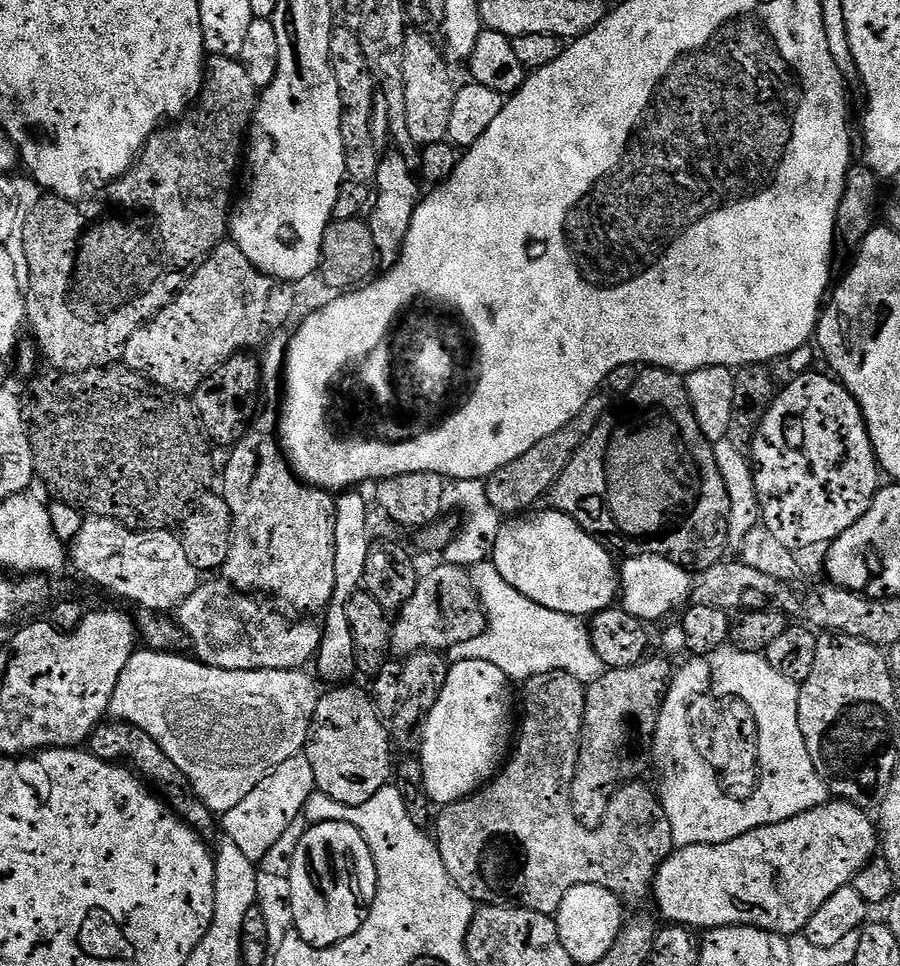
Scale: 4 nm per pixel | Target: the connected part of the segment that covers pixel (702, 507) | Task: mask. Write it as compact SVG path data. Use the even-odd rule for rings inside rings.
M645 367L640 373L640 377L634 388L623 397L624 405L620 409L613 411L598 422L594 434L582 442L578 454L566 466L566 470L558 478L558 482L551 490L551 507L558 512L567 513L568 516L577 521L589 533L601 541L605 548L613 553L624 552L634 554L643 553L646 556L661 556L678 566L695 570L697 573L704 572L710 566L721 563L725 559L724 551L730 544L728 516L730 515L730 494L726 494L726 482L722 482L722 470L718 470L716 461L716 450L706 434L698 426L698 418L694 418L694 410L690 406L690 394L684 385L685 377L678 372L667 372L664 368Z

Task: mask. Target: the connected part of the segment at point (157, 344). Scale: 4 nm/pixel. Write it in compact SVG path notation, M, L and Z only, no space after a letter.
M222 243L212 251L210 258L206 258L206 262L193 274L184 291L170 302L170 306L163 308L149 324L143 324L128 339L124 347L123 367L146 377L157 389L169 394L195 394L198 386L202 386L202 382L206 382L206 378L210 378L210 374L230 357L245 350L259 349L283 329L280 327L291 318L296 308L295 290L291 283L275 280L257 270L236 244Z

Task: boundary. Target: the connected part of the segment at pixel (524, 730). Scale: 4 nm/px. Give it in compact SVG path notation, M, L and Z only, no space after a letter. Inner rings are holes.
M547 672L546 674L538 674L534 678L523 681L522 688L524 688L524 721L521 724L519 721L518 735L515 737L514 747L510 752L510 759L484 787L473 792L471 796L467 796L465 800L459 800L453 804L445 804L437 811L440 813L436 816L434 839L438 850L442 854L442 862L446 862L446 870L450 874L450 878L456 883L458 890L462 890L462 894L466 894L470 899L475 900L477 905L503 904L505 906L519 906L526 910L541 912L547 916L552 916L560 909L562 898L574 886L578 886L579 884L598 884L601 883L601 880L604 888L613 892L615 896L619 896L625 905L631 906L631 904L638 903L647 892L649 895L653 891L656 871L660 869L665 858L671 856L674 851L670 818L667 817L659 795L653 789L651 792L644 785L644 782L629 782L624 787L619 788L614 794L614 798L610 802L610 810L606 814L606 818L600 823L599 828L582 826L578 822L578 818L572 816L570 790L573 788L572 783L574 782L580 731L584 725L584 707L586 706L586 698L584 697L586 691L585 685L581 684L578 678L574 678L565 672ZM599 860L604 860L605 878L600 877Z

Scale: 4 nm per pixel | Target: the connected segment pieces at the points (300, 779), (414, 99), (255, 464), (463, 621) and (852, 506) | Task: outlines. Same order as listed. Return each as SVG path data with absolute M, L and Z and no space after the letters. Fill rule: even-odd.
M301 754L287 759L264 778L238 806L223 813L225 837L234 842L246 858L259 862L288 829L292 820L303 813L306 800L315 789L314 772L308 757Z
M409 31L402 58L402 74L406 82L406 126L410 126L410 138L421 146L448 140L451 111L457 85L452 84L452 72L444 61L441 45L424 32Z
M261 407L257 411L256 418L253 420L248 432L241 440L227 453L228 465L224 468L224 489L222 495L226 506L230 506L230 514L232 515L232 545L230 546L230 554L226 558L222 569L222 576L227 583L239 592L249 594L264 594L260 592L273 592L278 599L284 604L289 604L292 608L297 608L300 614L312 614L308 612L318 613L324 610L331 602L331 596L334 594L334 552L335 552L335 514L338 511L338 505L332 501L333 493L331 491L314 488L311 484L305 484L299 479L292 470L291 464L288 463L287 456L284 455L284 450L278 435L278 412L277 409Z
M437 563L433 572L428 572L416 581L416 589L410 599L400 607L392 626L392 652L407 658L413 652L443 653L470 638L478 638L488 625L480 596L474 590L467 568L458 565Z
M804 372L801 376L794 377L785 388L781 387L777 391L769 412L762 418L761 425L758 426L756 437L753 438L750 447L752 473L758 490L763 527L768 528L770 534L774 534L774 538L778 538L778 542L782 542L782 546L793 550L812 548L815 544L831 545L832 541L837 540L843 532L850 530L850 526L854 526L854 522L858 522L858 518L862 518L862 514L866 514L866 510L872 504L872 499L876 497L882 484L880 481L880 478L882 479L881 467L876 461L874 446L871 444L870 434L867 432L867 422L864 421L863 412L859 408L858 402L838 379L828 374L825 375L823 376L820 372Z

